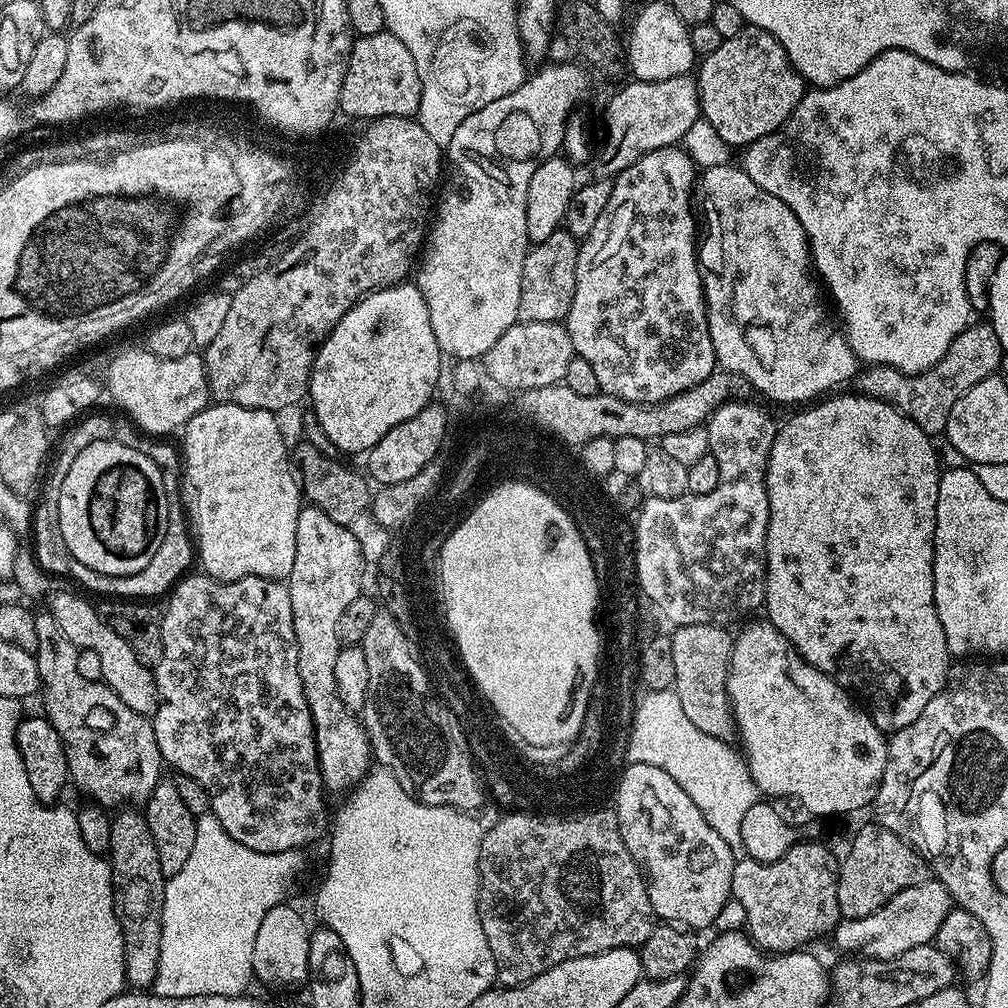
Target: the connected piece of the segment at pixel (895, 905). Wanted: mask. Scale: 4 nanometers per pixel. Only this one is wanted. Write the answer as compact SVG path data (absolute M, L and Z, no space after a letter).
M924 883L900 891L866 918L858 920L841 919L834 929L836 944L844 954L857 954L863 959L890 960L906 950L929 943L935 939L939 928L934 922L924 920Z

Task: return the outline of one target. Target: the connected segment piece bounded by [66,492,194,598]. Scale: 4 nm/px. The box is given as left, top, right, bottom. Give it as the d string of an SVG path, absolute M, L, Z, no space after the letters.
M172 492L172 500L168 504L168 533L162 538L162 546L154 553L154 558L146 570L138 570L138 574L129 576L111 576L110 574L98 574L98 570L90 570L90 566L82 566L78 558L73 558L72 564L68 564L66 577L69 581L77 580L84 588L92 592L101 592L104 596L120 596L116 598L160 598L171 593L172 589L180 583L182 577L194 564L194 540L184 533L184 520L186 524L186 500L182 492Z

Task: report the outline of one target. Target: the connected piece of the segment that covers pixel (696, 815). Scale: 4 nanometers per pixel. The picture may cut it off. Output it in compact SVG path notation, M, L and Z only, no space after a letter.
M628 764L619 773L622 782L617 790L618 830L623 831L628 847L635 853L634 860L644 863L648 872L644 879L648 881L650 906L661 921L671 922L689 930L708 928L720 916L720 911L730 904L732 894L732 875L737 857L732 855L730 846L722 842L718 830L702 818L702 810L690 802L690 794L658 766L649 764Z

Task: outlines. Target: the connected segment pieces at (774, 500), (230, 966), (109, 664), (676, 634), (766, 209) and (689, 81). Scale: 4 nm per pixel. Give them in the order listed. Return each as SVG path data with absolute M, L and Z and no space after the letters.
M842 394L829 395L800 410L805 412L790 417L785 424L781 423L776 430L774 446L770 446L770 458L766 466L766 494L770 516L764 551L766 586L763 607L768 608L767 623L773 624L794 645L796 653L803 660L832 677L845 690L860 692L859 699L870 709L874 726L878 726L880 732L891 734L910 726L910 722L914 722L914 718L918 718L918 714L926 710L926 702L930 702L930 698L934 698L943 690L950 675L946 634L942 634L942 622L938 622L938 610L934 606L932 573L932 547L942 467L940 468L939 462L936 461L933 437L924 433L914 421L894 406L861 394L838 395Z
M211 810L196 817L196 833L190 859L182 865L178 874L167 877L164 886L162 954L158 954L158 974L151 991L162 998L190 998L194 994L245 995L249 991L248 983L254 980L251 959L258 926L268 910L285 903L284 895L304 864L304 854L300 850L250 850L250 846L242 846L242 842L234 842L234 838L226 834L222 822L218 822Z
M60 590L51 593L49 604L46 604L47 611L51 612L52 617L62 626L62 634L70 638L70 642L79 650L94 650L102 662L102 681L108 687L130 706L138 714L146 717L153 717L158 710L158 694L156 693L156 677L153 669L142 666L138 658L134 655L134 650L122 638L122 634L117 632L111 623L107 624L102 617L96 613L96 608L88 600L83 600L80 596L75 596L72 592L60 592Z
M681 624L671 629L670 635L670 654L674 654L674 691L678 702L682 702L682 711L686 714L686 718L690 718L690 722L694 722L694 726L698 726L698 730L702 730L704 734L710 734L710 738L718 738L725 742L732 742L737 739L736 720L732 716L732 704L728 701L728 674L732 663L732 645L734 643L733 633L727 627L718 624Z
M729 162L722 166L705 168L698 180L698 196L699 199L700 196L704 199L702 235L698 240L698 263L700 281L704 287L704 305L708 311L708 329L714 346L716 362L723 371L738 374L744 379L745 385L752 387L753 384L768 400L777 400L780 404L801 403L800 405L803 405L805 402L812 402L823 397L833 390L841 389L838 387L847 380L848 383L853 381L857 373L861 371L862 364L857 360L852 347L848 345L848 339L844 337L843 331L838 330L837 321L826 303L821 281L814 275L812 252L808 249L808 239L806 230L802 230L802 222L798 222L794 210L790 210L790 206L786 206L786 202L782 202L782 198L774 198L774 194L766 194L766 190L762 190L762 186L758 186L758 182L754 182L754 178L750 178L750 174L746 174L743 167L736 165L735 168L734 165L735 163Z
M691 75L666 78L666 82L646 82L633 79L631 83L613 94L612 101L609 102L608 109L604 112L604 141L598 144L590 160L593 177L612 180L622 170L626 170L626 166L634 166L634 162L638 162L638 158L642 158L654 150L679 145L684 139L686 130L690 130L690 126L694 126L694 122L701 119L700 87L696 85L696 81Z

